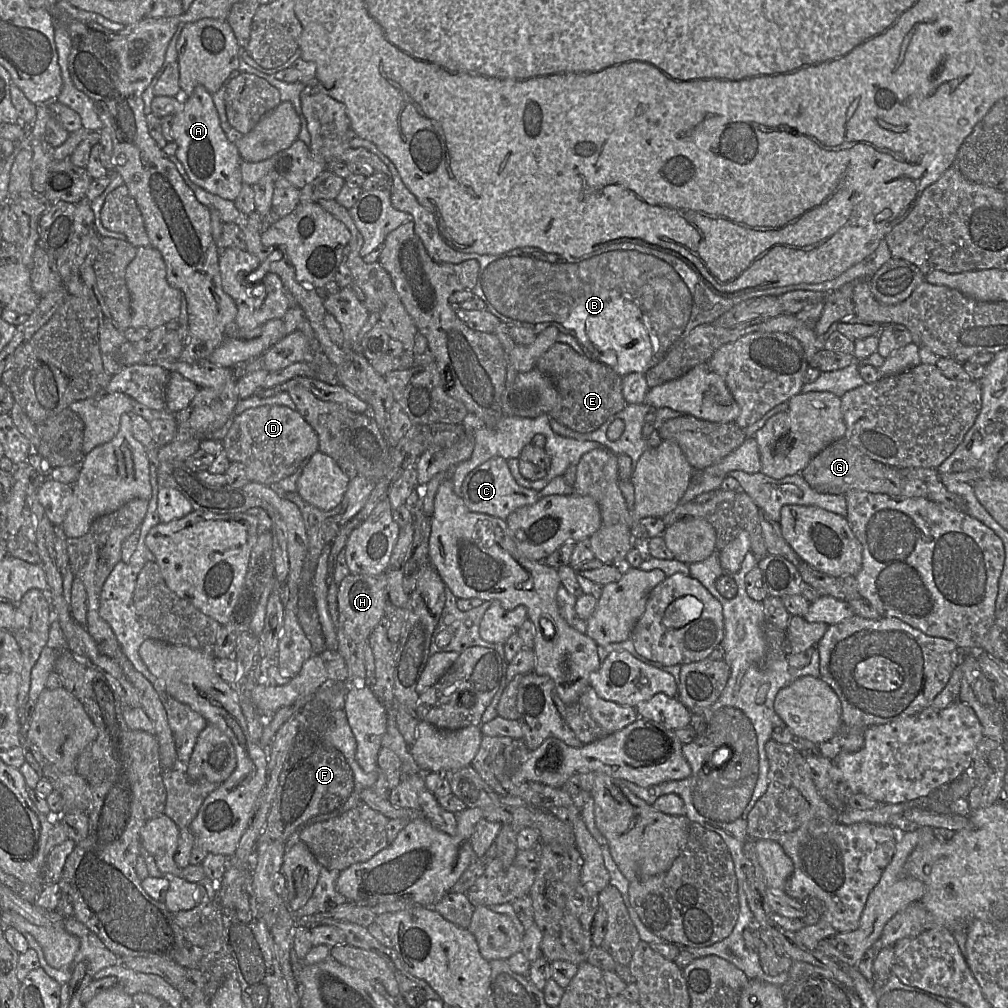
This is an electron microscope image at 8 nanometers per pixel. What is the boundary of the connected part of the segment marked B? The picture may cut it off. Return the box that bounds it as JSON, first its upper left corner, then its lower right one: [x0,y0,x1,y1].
[347,129,892,377]

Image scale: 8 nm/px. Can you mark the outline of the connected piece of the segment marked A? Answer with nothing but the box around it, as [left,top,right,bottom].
[173,85,242,201]

